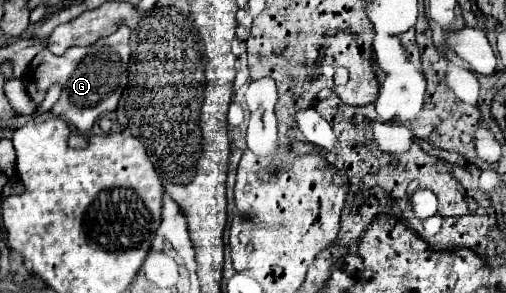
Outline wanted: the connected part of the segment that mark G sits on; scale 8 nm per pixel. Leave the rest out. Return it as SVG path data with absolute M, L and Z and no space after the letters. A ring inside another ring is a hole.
M123 26L115 34L97 40L87 48L69 48L65 54L55 56L49 50L41 50L29 64L23 74L23 84L31 100L41 106L47 90L53 84L61 86L59 100L51 106L51 114L67 120L79 132L89 132L93 124L105 114L113 112L119 104L119 98L127 86L127 68L129 68L129 28Z

